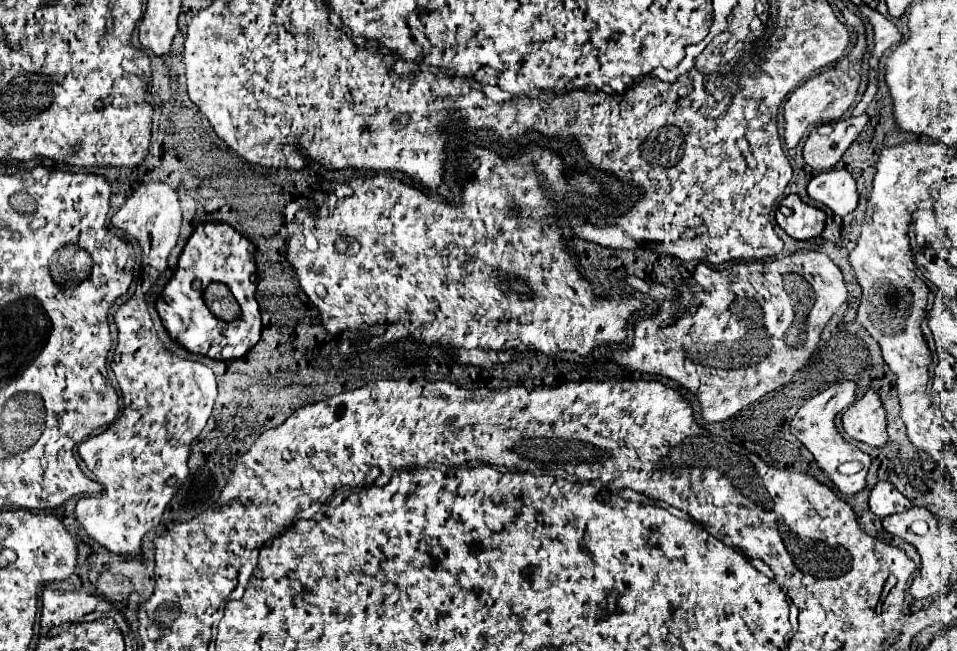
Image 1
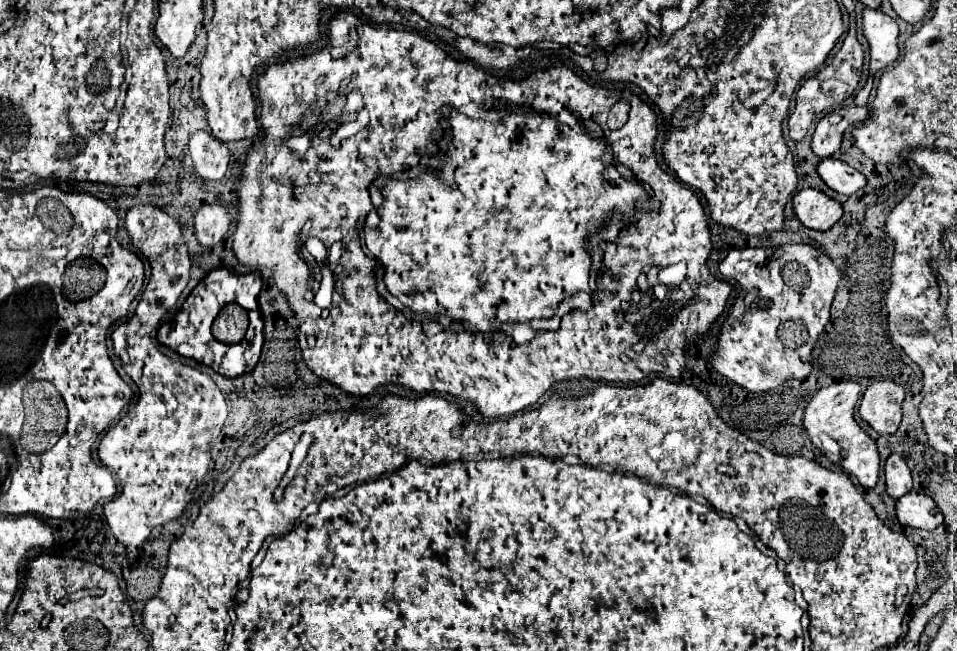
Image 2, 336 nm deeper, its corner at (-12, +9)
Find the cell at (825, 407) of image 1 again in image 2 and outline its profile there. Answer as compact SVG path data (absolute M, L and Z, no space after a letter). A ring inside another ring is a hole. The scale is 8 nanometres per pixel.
M854 381L846 383L834 383L830 387L820 389L808 403L804 411L804 427L812 439L812 443L818 445L818 435L828 433L836 443L842 447L842 469L858 479L862 487L874 487L878 483L878 473L880 473L880 457L876 443L868 437L868 433L856 423L854 419L854 405L860 399L860 385Z

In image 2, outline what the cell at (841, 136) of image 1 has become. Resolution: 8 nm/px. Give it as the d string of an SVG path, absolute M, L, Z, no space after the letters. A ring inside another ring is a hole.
M846 115L836 125L832 125L828 121L828 117L820 119L816 125L816 131L812 135L812 151L818 157L832 157L834 153L838 153L840 143L842 143L842 135L848 125L852 125L852 123L850 123L850 119L846 119Z

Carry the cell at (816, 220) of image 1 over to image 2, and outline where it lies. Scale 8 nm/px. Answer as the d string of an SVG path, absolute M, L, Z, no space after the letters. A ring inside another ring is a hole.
M818 189L798 191L792 203L800 223L816 231L828 231L842 217L842 205Z

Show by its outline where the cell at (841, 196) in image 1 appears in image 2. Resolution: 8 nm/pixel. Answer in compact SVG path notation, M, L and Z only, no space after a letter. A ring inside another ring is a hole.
M834 157L822 159L822 163L818 165L818 175L832 191L840 195L854 195L856 191L864 189L868 183L860 171Z

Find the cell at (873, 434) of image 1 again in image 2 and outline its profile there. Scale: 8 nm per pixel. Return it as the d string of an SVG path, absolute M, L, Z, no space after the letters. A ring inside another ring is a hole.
M874 381L860 403L860 417L878 433L894 433L900 425L904 389L892 381Z

